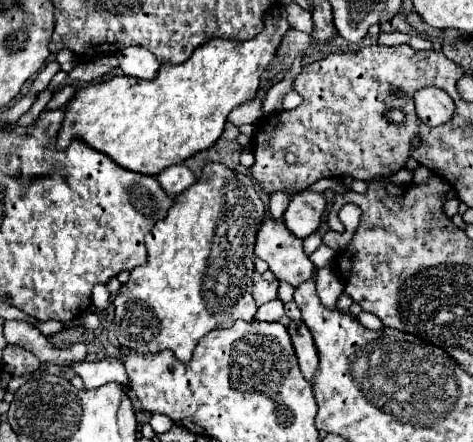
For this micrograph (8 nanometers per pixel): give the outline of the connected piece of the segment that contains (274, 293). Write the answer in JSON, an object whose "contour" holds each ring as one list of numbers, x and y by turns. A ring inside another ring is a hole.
{"contour":[[258,280,258,282,254,284,254,292,252,292,256,304,260,306,260,304,266,304,266,302,278,298,278,284,280,284,278,280,272,280,272,282]]}

